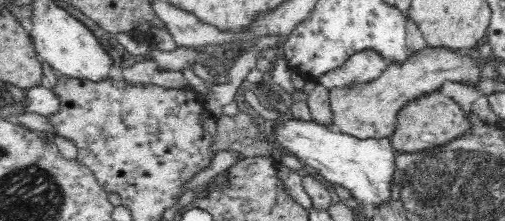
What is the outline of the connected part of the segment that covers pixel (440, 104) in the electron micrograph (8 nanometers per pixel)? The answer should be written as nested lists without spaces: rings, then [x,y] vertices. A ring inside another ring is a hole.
[[[441,91],[430,93],[418,100],[410,101],[398,115],[398,124],[390,142],[401,154],[419,153],[437,146],[444,146],[460,137],[470,134],[472,123],[468,112],[458,101],[447,97]]]

